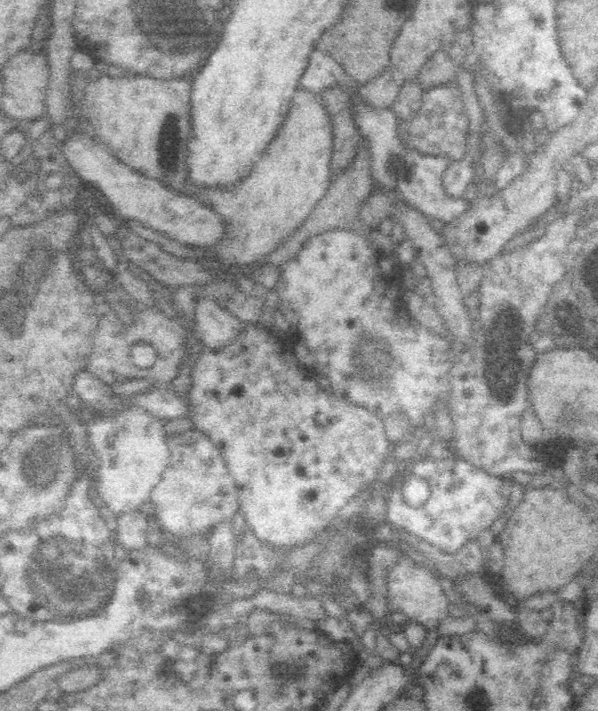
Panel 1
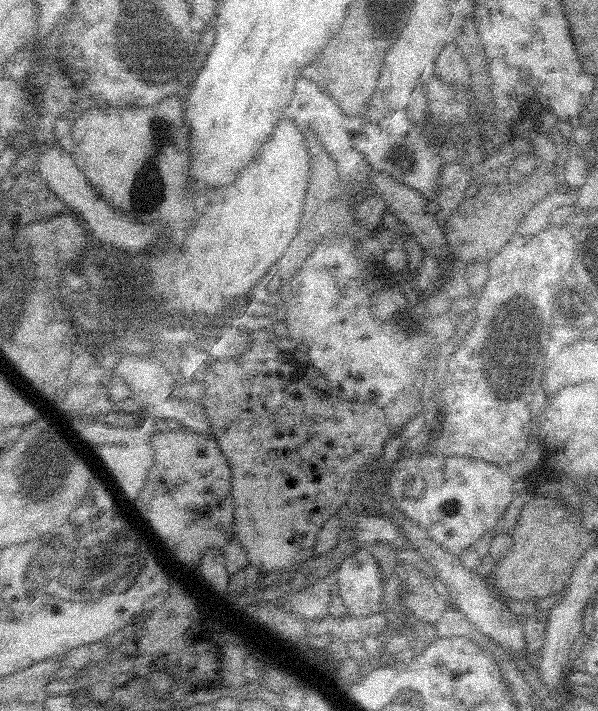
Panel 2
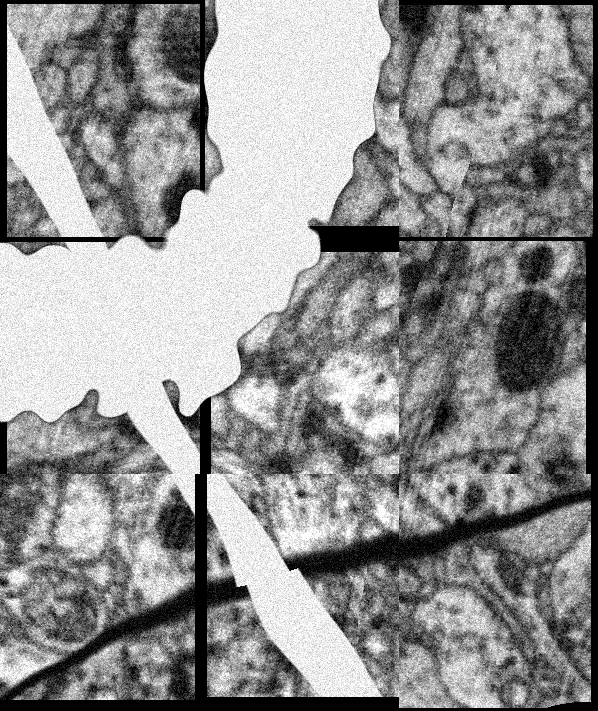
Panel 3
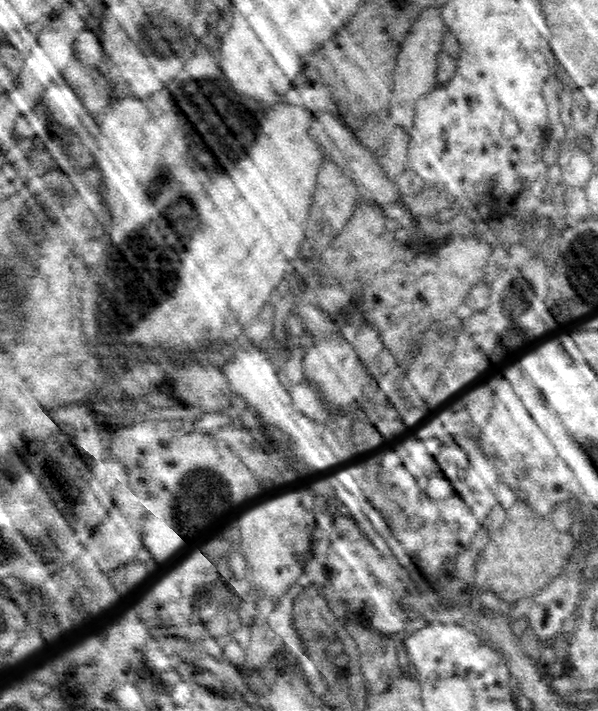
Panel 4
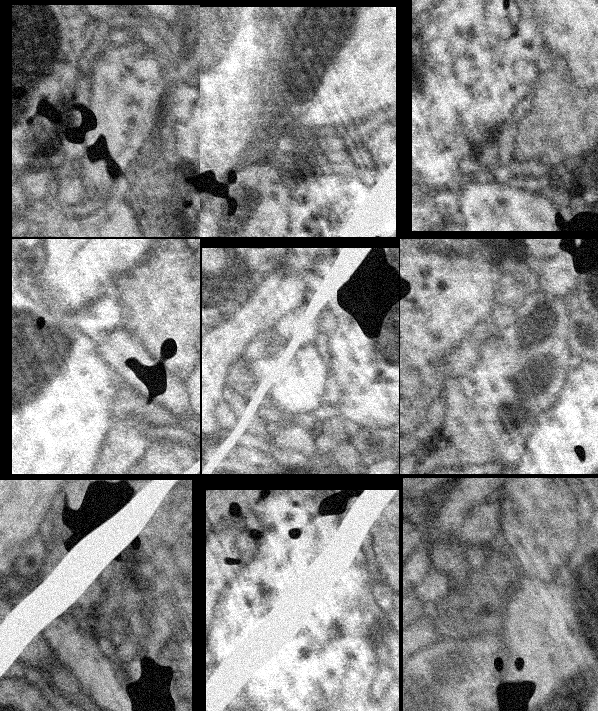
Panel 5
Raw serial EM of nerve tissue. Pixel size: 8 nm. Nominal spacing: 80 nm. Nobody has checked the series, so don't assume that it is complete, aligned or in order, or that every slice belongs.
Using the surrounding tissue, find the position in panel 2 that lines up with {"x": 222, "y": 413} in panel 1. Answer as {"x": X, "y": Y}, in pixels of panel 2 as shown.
{"x": 220, "y": 412}

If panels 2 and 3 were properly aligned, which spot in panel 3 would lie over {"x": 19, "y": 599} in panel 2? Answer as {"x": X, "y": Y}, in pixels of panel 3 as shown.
{"x": 12, "y": 613}

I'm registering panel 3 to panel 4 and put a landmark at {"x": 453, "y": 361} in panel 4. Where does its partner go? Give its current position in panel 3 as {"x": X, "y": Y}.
{"x": 469, "y": 339}

